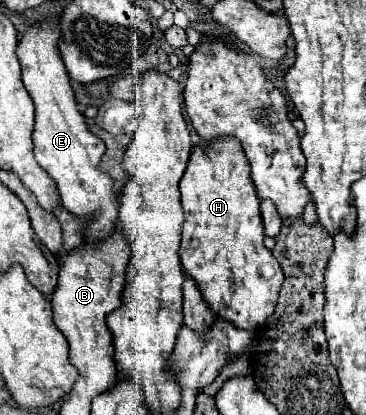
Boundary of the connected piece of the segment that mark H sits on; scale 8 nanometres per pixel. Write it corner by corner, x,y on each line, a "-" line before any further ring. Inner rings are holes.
233,139
195,147
179,189
185,211
179,257
185,275
197,283
217,319
239,329
257,331
275,311
283,271
263,245
259,197
253,191
253,183
249,183
245,155
241,155

